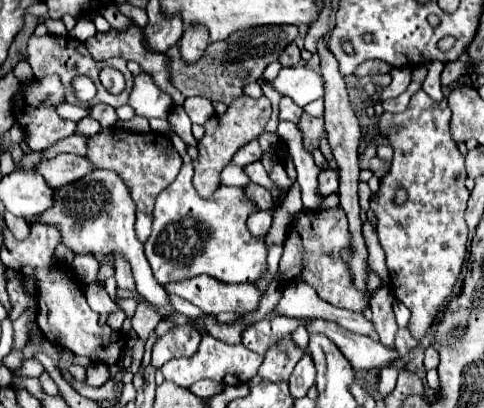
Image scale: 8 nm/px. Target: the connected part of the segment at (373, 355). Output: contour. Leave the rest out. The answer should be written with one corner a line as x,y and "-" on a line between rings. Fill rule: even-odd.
312,319
308,323
308,331
324,333
328,339
332,339
354,369
380,369
394,363
398,357
396,349
388,349
366,335
346,331
324,319

